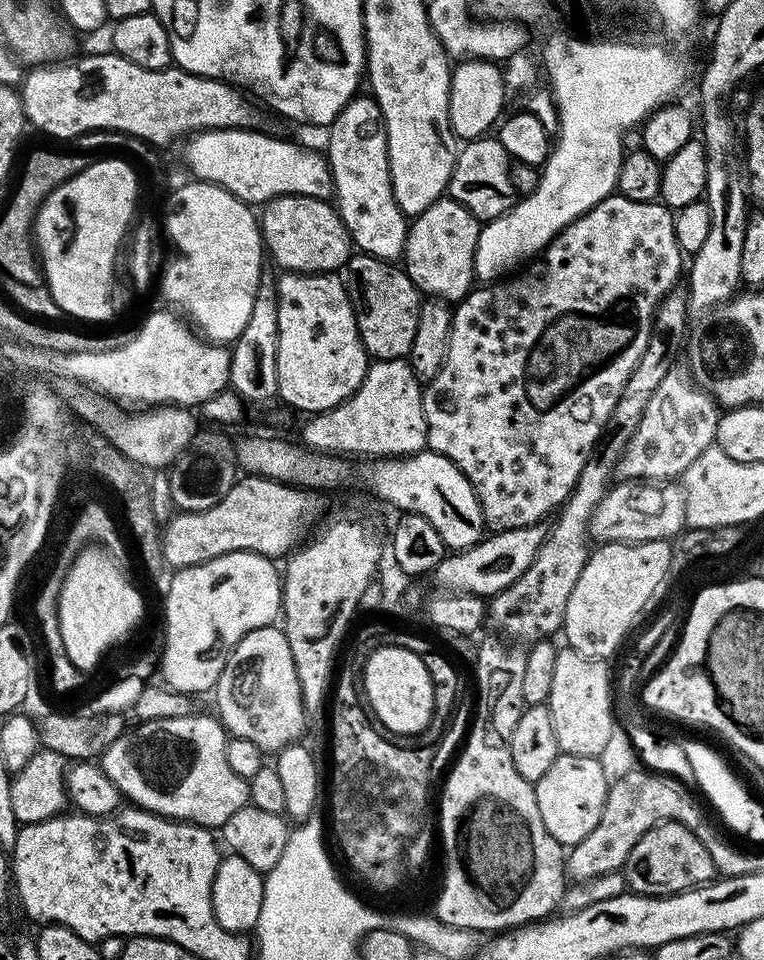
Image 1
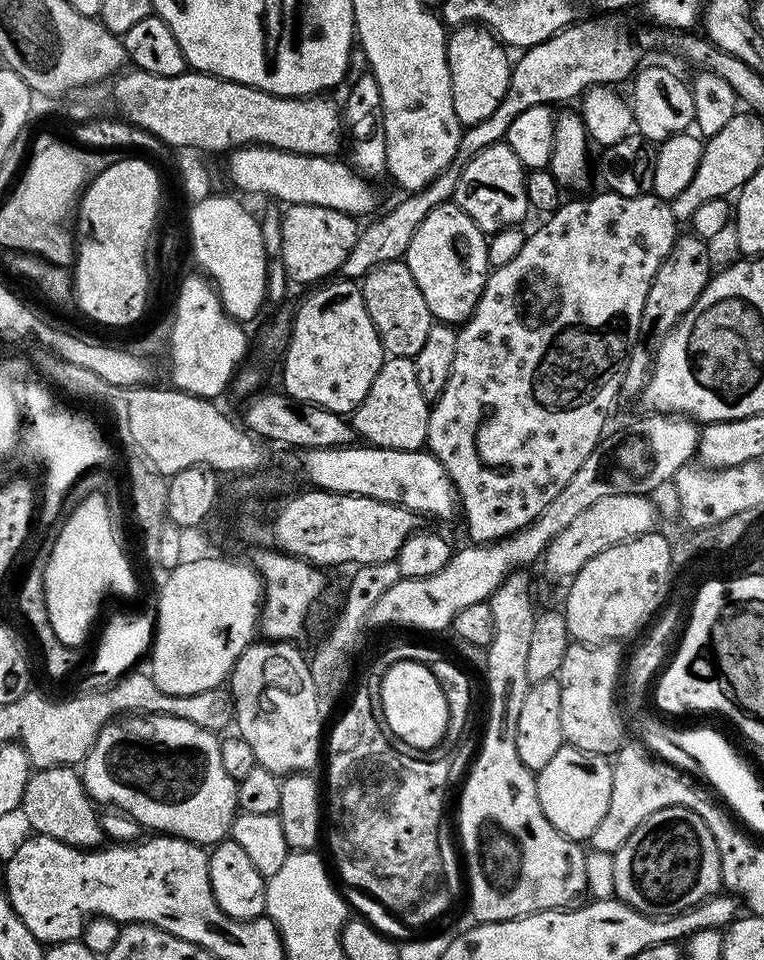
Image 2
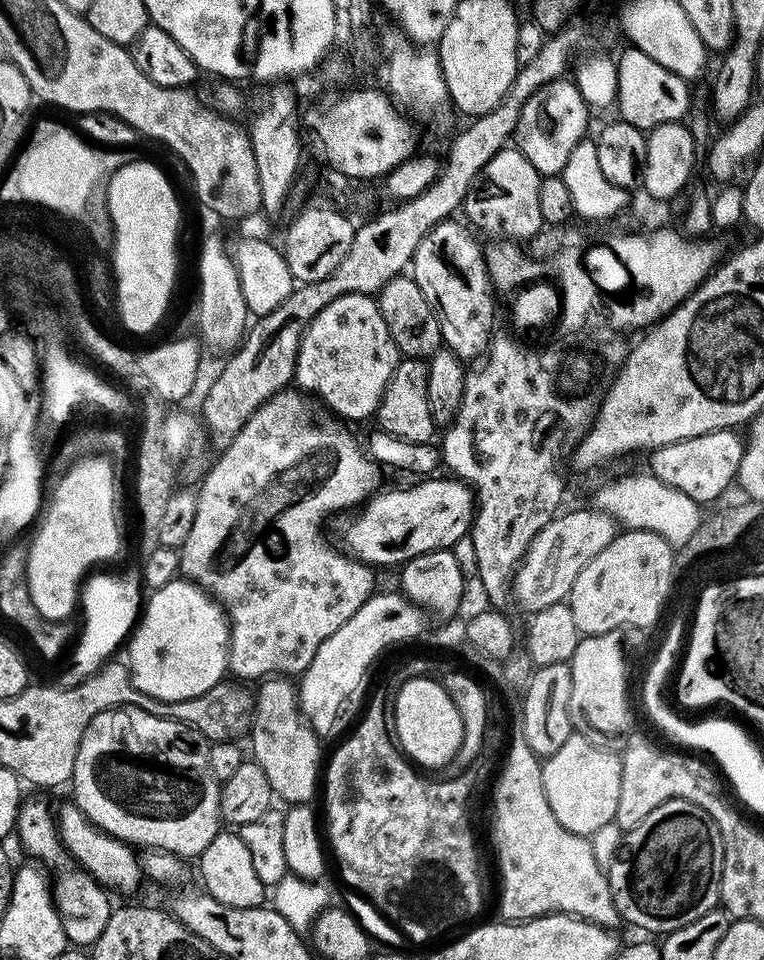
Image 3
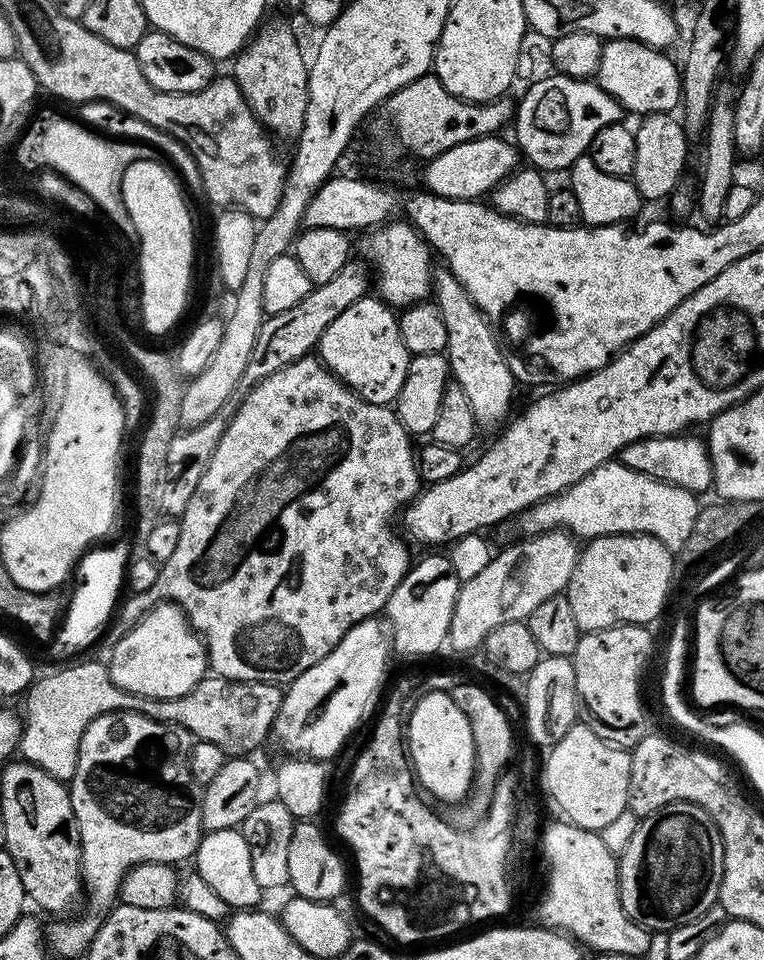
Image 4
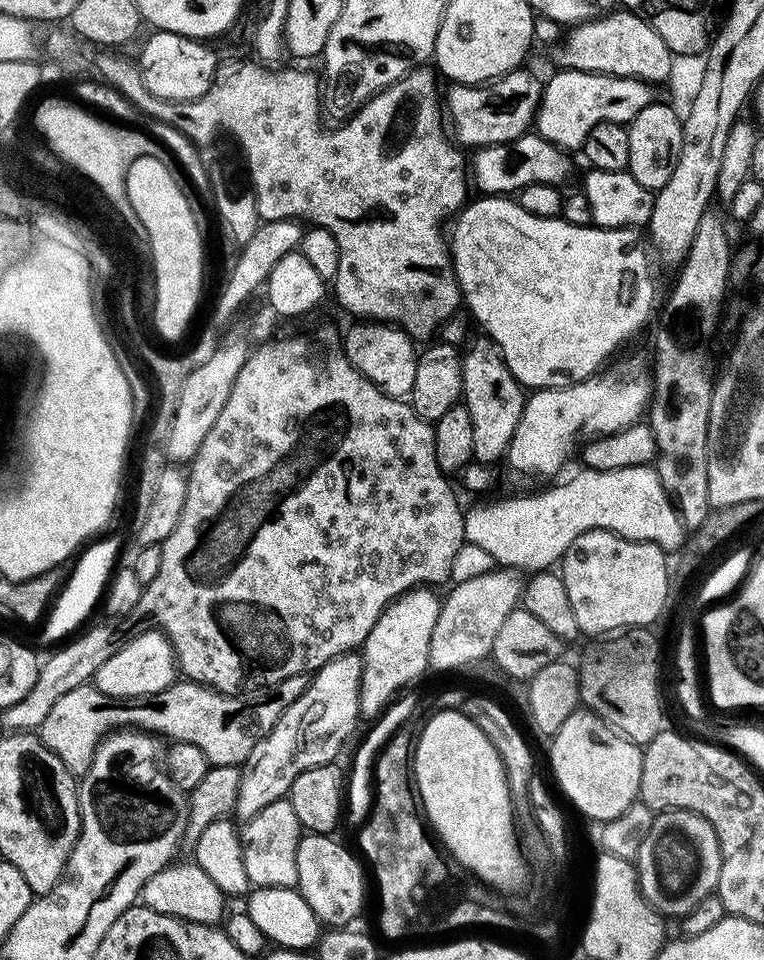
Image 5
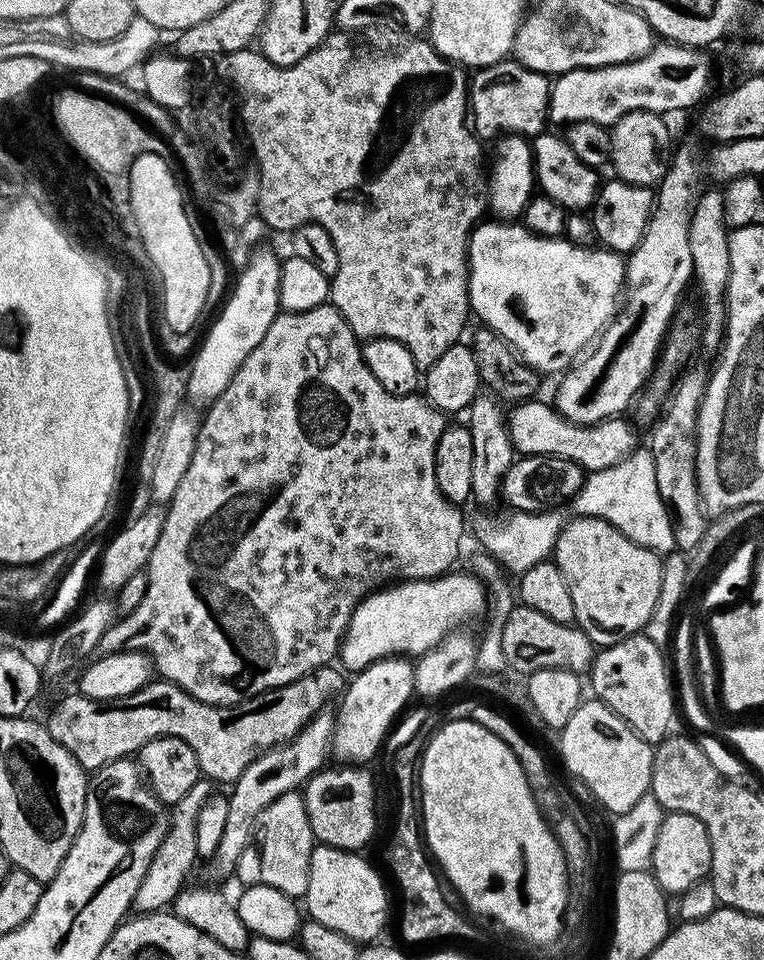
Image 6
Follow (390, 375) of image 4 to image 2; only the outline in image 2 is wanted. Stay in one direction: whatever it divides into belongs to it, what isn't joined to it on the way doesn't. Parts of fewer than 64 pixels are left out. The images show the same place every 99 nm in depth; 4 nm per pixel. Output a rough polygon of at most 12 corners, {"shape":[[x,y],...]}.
{"shape":[[359,283],[313,287],[283,391],[351,414],[386,359]]}

